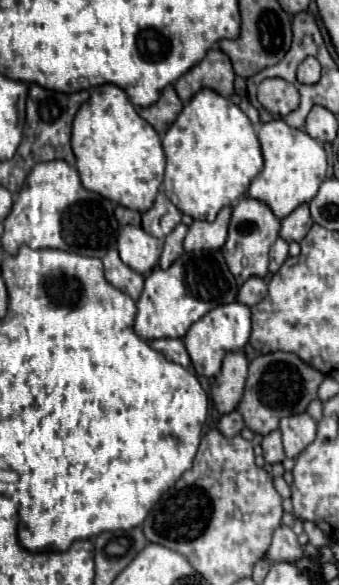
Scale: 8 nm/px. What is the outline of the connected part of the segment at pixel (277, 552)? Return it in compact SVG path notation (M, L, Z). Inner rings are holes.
M280 525L274 535L272 535L272 545L266 553L266 557L274 563L278 561L298 561L302 557L302 547L298 543L298 537L294 535L294 531L286 525Z

